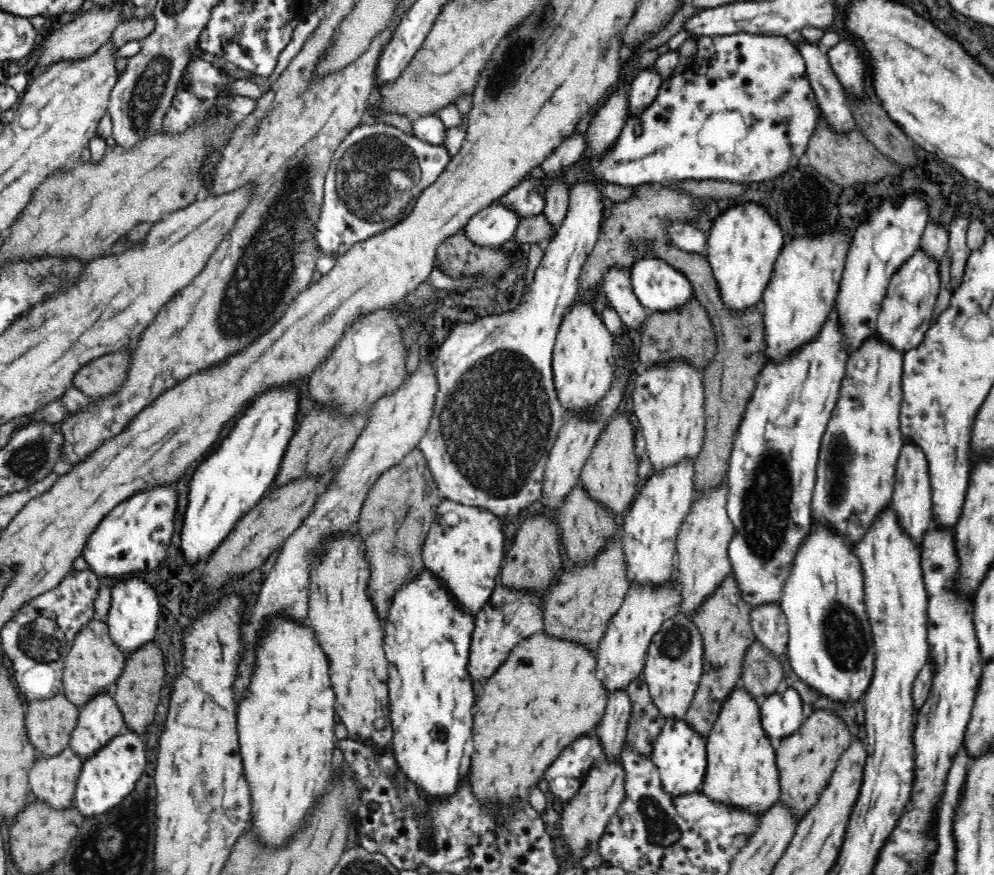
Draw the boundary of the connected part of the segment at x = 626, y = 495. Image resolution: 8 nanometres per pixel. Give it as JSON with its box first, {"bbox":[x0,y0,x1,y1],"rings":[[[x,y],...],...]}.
{"bbox":[579,414,641,521],"rings":[[[618,414],[615,418],[610,418],[590,456],[586,458],[579,477],[591,498],[601,502],[620,521],[634,502],[641,484],[638,475],[639,460],[635,453],[635,430],[626,414]]]}

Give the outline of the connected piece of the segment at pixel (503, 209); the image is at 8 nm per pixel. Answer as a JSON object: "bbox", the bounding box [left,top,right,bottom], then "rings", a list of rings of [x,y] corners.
{"bbox":[465,200,524,247],"rings":[[[496,200],[475,214],[465,226],[466,236],[475,244],[492,247],[505,247],[511,244],[514,233],[524,219],[519,212]]]}

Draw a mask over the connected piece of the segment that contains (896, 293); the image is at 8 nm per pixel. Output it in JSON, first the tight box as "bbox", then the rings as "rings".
{"bbox":[876,249,940,354],"rings":[[[916,249],[914,254],[907,258],[906,262],[890,278],[886,294],[880,302],[876,322],[877,334],[882,341],[886,341],[904,354],[917,348],[930,328],[930,316],[934,312],[940,290],[939,263],[925,250]]]}

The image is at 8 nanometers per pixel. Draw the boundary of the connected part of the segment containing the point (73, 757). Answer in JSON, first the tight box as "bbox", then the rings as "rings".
{"bbox":[29,746,82,810],"rings":[[[71,746],[54,756],[38,755],[29,770],[29,788],[36,798],[62,810],[74,803],[74,788],[82,768],[82,758]]]}

